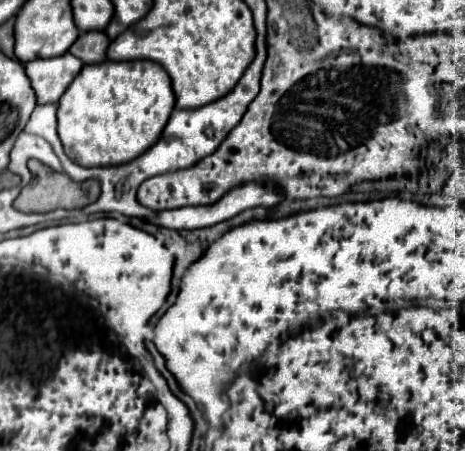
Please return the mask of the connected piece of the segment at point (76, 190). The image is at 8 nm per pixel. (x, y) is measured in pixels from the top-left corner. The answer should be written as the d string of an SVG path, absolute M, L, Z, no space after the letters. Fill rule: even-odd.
M30 159L28 169L32 173L32 181L20 191L18 199L14 201L14 207L24 213L48 213L52 209L82 209L94 203L100 195L98 179L86 179L76 183L66 173L56 173L48 165L40 163L38 159Z

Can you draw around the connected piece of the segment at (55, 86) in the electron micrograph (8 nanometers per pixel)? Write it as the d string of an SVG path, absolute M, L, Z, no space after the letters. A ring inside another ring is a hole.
M66 53L52 59L34 59L26 63L26 75L36 93L36 103L58 103L66 87L80 73L82 61Z

